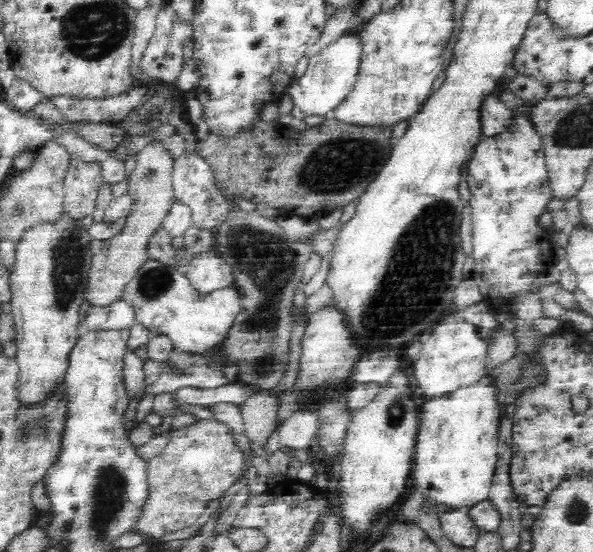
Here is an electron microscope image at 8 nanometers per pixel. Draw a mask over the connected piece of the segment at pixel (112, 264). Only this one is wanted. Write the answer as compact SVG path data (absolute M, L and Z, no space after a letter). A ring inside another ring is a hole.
M151 140L150 144L144 146L138 154L136 168L129 180L128 194L132 198L133 206L125 218L126 223L118 234L97 244L94 251L95 256L84 296L84 301L90 306L104 306L120 299L126 285L149 260L146 254L149 236L162 226L164 217L176 198L172 181L174 162L175 159L167 150L163 140Z

